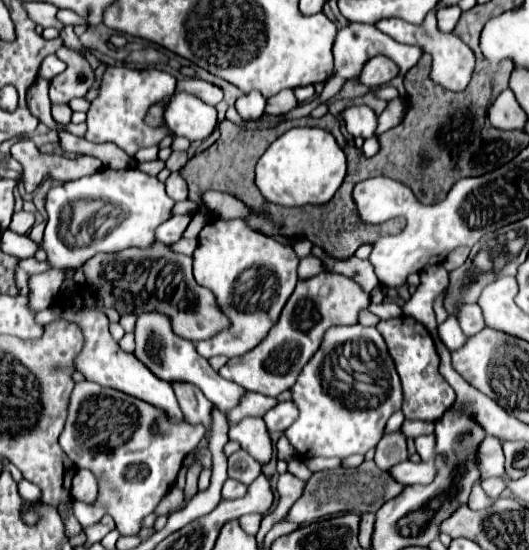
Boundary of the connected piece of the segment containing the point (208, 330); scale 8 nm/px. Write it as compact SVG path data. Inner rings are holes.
M154 243L148 249L132 247L118 253L98 253L82 265L82 271L86 275L86 281L92 281L94 285L98 283L98 297L108 307L114 307L118 313L132 313L132 315L140 315L142 311L162 311L164 315L170 315L174 319L174 331L178 331L180 337L190 339L194 343L202 339L212 339L220 331L232 327L230 319L222 313L220 305L216 303L216 297L206 287L196 283L192 275L192 257L172 253L168 245Z

